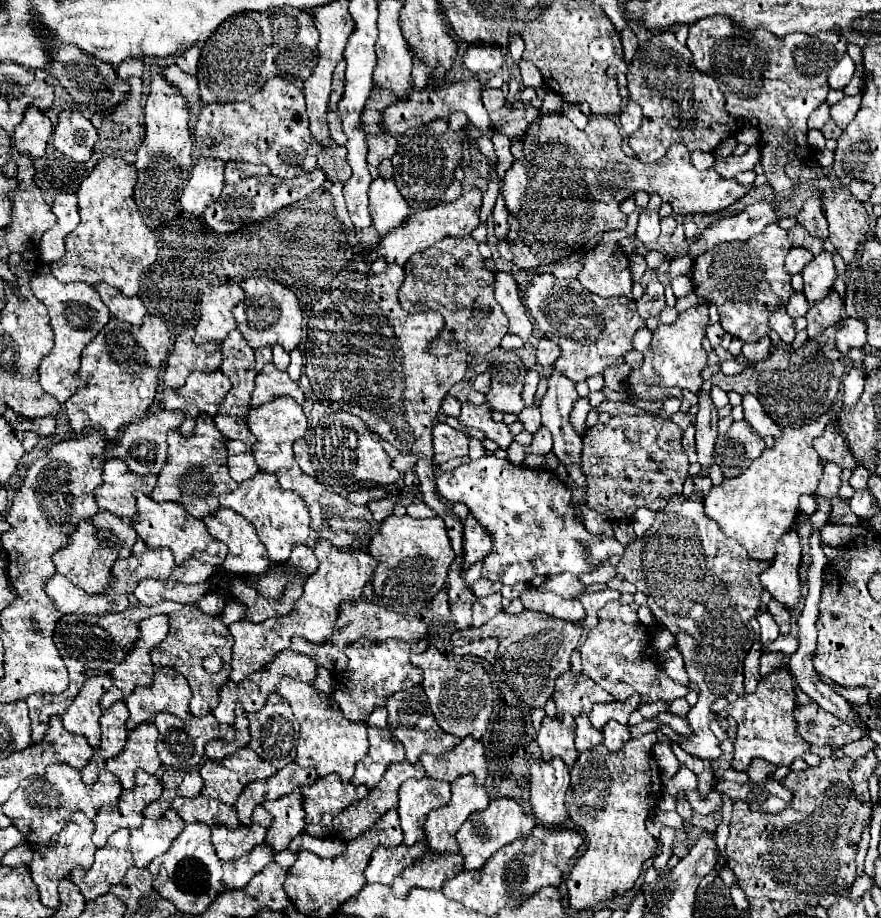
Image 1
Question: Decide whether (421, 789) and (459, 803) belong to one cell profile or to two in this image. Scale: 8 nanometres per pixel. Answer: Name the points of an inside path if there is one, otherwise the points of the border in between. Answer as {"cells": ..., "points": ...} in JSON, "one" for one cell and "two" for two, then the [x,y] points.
{"cells":"two","points":[[425,839],[423,827],[424,822],[428,817],[428,814],[431,811],[437,810],[438,808],[446,807],[450,803],[450,783]]}

